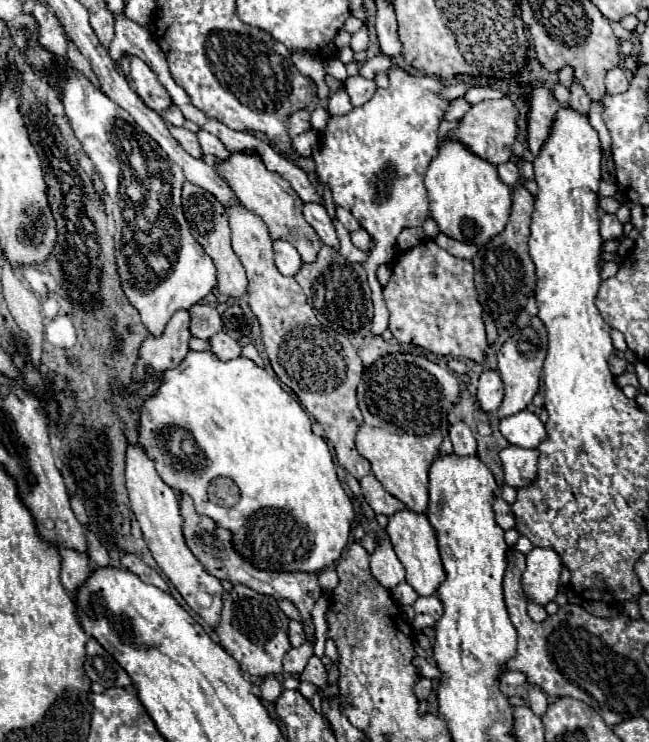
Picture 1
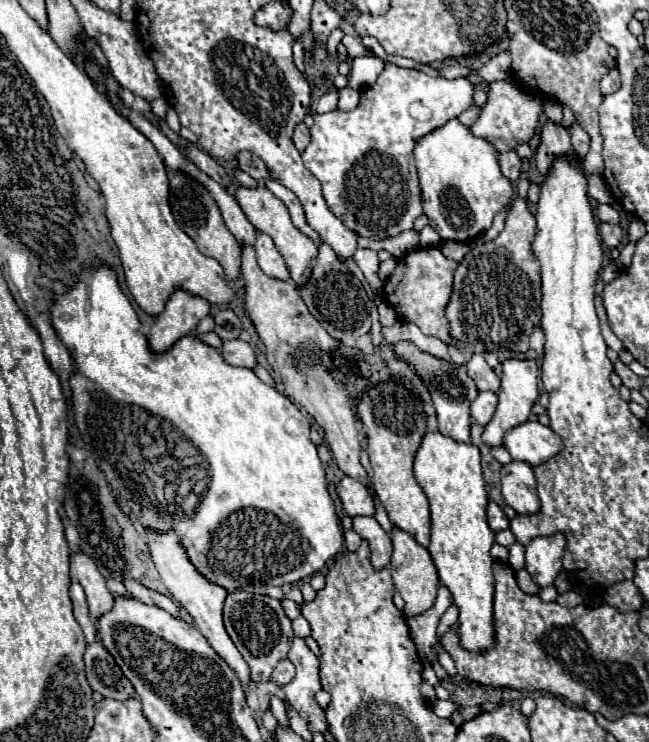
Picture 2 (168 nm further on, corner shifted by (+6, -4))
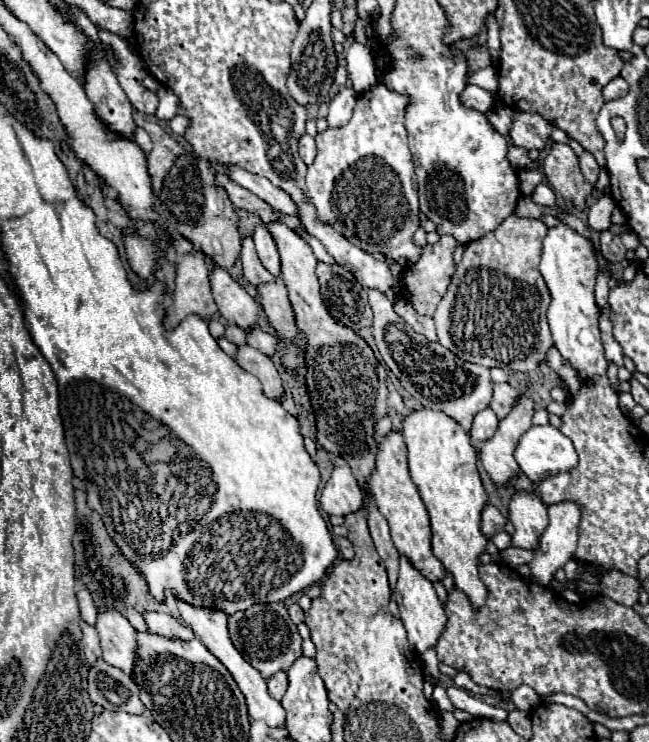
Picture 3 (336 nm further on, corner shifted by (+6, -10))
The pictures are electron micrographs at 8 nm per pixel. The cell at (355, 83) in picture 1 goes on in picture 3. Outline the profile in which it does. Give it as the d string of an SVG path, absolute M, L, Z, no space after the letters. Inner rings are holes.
M342 88L338 92L338 96L328 106L326 120L328 120L330 128L340 128L352 118L352 108L356 104L356 96L358 94L352 88Z

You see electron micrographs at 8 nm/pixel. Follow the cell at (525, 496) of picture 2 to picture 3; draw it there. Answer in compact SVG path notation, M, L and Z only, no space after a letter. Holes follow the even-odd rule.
M518 492L510 500L510 522L516 528L512 534L512 546L534 550L548 526L546 506L534 492Z

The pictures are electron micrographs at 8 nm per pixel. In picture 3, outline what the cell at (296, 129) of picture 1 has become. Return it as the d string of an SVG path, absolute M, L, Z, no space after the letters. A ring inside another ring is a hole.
M304 134L302 138L300 138L300 158L310 166L312 162L314 162L314 158L316 158L316 142L314 142L314 138L312 136L308 136L308 134Z

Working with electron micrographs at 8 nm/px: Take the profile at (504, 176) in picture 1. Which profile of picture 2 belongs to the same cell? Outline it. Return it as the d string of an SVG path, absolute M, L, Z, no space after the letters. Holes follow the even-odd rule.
M512 150L512 152L506 152L506 154L498 154L498 164L500 164L500 170L502 174L508 178L508 180L518 180L520 176L520 166L522 166L522 160L518 158L518 154Z

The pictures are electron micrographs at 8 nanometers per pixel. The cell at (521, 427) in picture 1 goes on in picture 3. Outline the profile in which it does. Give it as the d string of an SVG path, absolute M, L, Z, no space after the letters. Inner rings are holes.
M550 424L532 426L524 432L514 456L520 470L534 484L558 472L568 472L578 464L572 440Z

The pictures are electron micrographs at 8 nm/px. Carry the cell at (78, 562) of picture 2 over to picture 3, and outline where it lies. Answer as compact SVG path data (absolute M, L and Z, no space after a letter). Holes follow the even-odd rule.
M116 610L98 614L96 630L102 646L102 660L120 668L132 678L134 664L138 662L138 642L132 624Z

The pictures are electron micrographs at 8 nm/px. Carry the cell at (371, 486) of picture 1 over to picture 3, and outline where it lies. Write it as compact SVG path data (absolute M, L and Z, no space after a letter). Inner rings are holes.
M336 466L324 490L320 492L320 506L326 514L346 516L362 506L362 490L348 466Z

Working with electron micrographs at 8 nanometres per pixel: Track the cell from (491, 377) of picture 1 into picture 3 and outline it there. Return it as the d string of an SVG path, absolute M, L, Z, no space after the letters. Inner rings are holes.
M486 408L486 410L476 414L474 424L470 428L470 436L474 442L484 442L484 440L490 440L494 436L496 428L498 428L498 418L490 408Z

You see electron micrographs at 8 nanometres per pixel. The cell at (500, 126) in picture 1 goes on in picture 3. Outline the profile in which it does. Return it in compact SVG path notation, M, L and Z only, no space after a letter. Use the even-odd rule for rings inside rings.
M514 112L514 122L510 128L510 140L516 146L524 146L528 150L538 148L544 150L550 142L552 134L552 124L546 122L540 114L536 112Z

